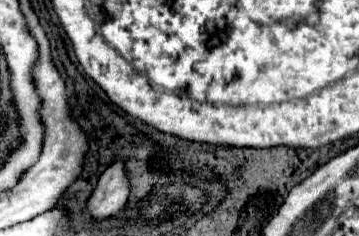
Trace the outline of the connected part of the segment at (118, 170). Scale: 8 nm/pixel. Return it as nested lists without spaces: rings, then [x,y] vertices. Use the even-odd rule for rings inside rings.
[[[115,158],[99,178],[85,208],[93,216],[93,220],[111,218],[127,204],[127,196],[129,196],[129,176],[125,172],[123,162]]]

